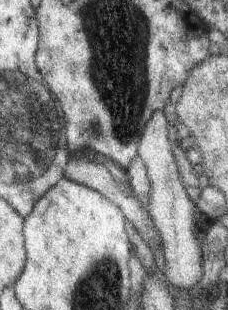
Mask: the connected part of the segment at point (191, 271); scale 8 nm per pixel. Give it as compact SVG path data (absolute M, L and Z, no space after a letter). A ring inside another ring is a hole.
M154 111L148 123L144 125L138 141L138 157L146 167L146 175L150 181L148 193L148 215L150 221L160 235L162 253L164 253L164 277L174 289L190 289L202 279L202 243L196 239L194 227L194 201L188 197L186 187L176 169L176 159L172 155L172 147L168 141L168 121L164 119L162 111Z

